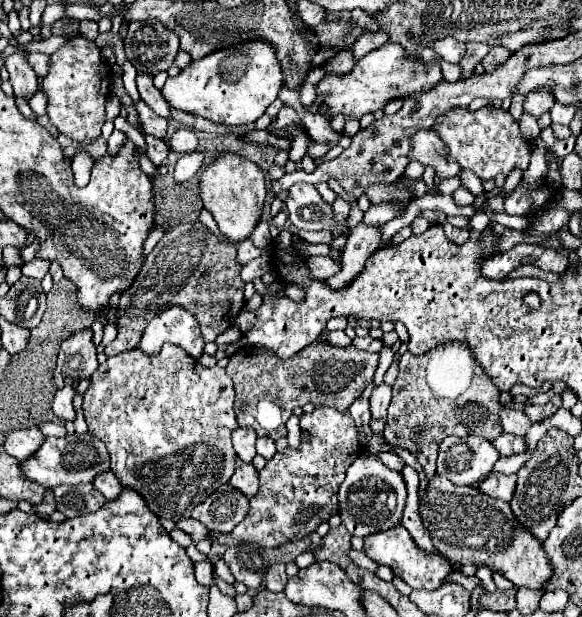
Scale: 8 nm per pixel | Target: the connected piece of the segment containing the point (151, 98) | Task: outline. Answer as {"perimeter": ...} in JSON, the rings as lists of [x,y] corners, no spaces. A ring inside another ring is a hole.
{"perimeter":[[[137,74],[137,88],[141,94],[141,100],[159,116],[163,118],[171,118],[171,108],[167,104],[167,100],[163,98],[163,94],[153,86],[153,78],[147,74]]]}

